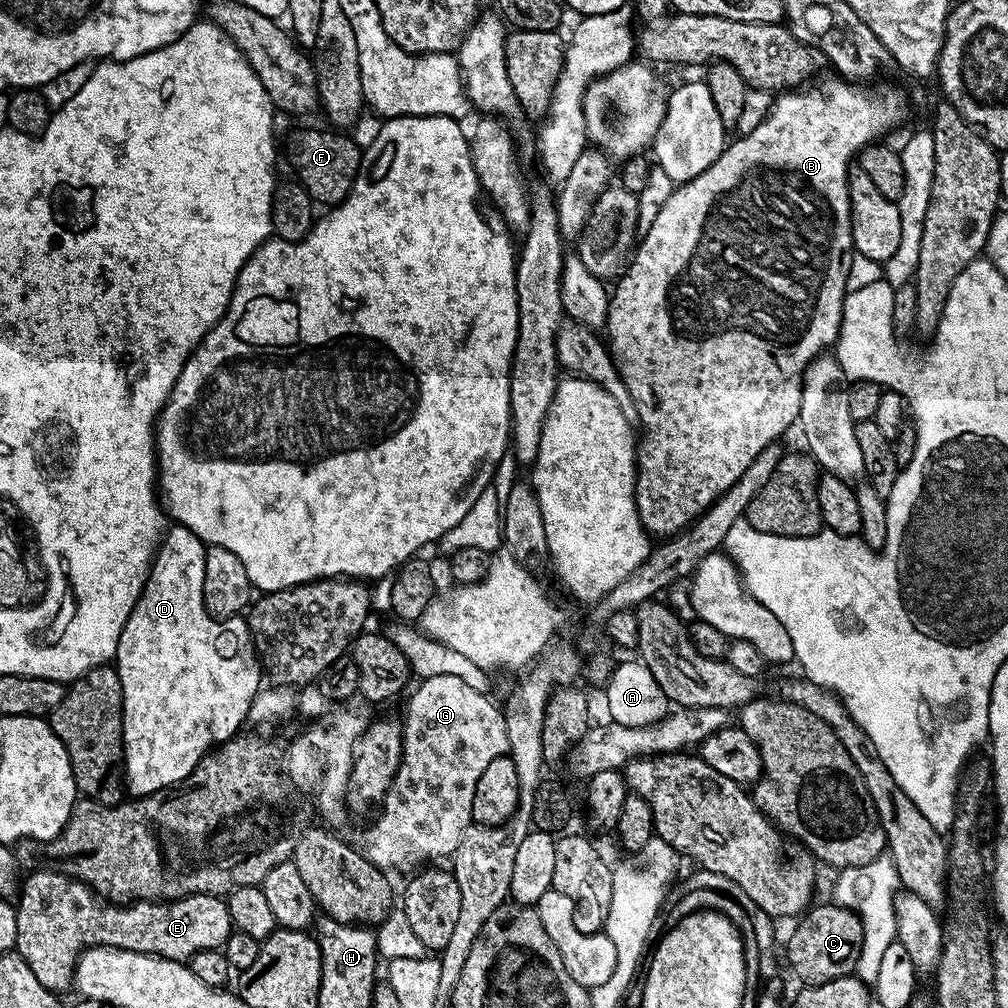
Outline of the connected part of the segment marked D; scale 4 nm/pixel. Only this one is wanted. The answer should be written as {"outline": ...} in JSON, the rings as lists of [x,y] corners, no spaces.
{"outline":[[[172,526],[165,531],[157,547],[156,555],[152,557],[152,566],[148,570],[148,580],[144,584],[144,589],[140,591],[140,597],[130,614],[130,618],[126,618],[126,626],[122,630],[122,638],[118,642],[118,650],[114,657],[114,667],[122,682],[122,698],[124,699],[122,775],[127,791],[136,798],[150,796],[153,792],[163,792],[164,789],[179,784],[180,781],[190,775],[198,766],[198,762],[213,746],[232,739],[243,729],[240,727],[245,727],[250,706],[257,694],[262,691],[262,683],[260,684],[260,680],[262,681],[260,657],[256,654],[256,647],[248,629],[247,619],[243,615],[238,615],[231,616],[229,620],[217,620],[206,610],[204,591],[202,590],[204,567],[206,566],[205,551],[206,545],[204,541],[199,540],[188,528]]]}

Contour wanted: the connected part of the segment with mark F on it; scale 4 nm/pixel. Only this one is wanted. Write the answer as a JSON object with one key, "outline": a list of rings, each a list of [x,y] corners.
{"outline":[[[304,128],[292,136],[288,144],[288,156],[292,159],[295,179],[308,189],[313,205],[325,204],[331,210],[350,194],[354,178],[360,173],[361,145],[356,145],[348,134],[339,134],[334,130],[319,132],[316,128]]]}

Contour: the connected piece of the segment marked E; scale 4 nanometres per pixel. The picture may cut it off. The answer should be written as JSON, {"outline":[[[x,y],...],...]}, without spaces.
{"outline":[[[45,868],[39,870],[32,870],[23,877],[22,883],[19,885],[19,899],[15,902],[14,907],[16,910],[16,921],[18,922],[18,934],[16,935],[15,953],[26,962],[26,966],[30,966],[30,970],[34,970],[34,978],[38,978],[38,982],[42,982],[42,986],[46,986],[46,990],[57,994],[64,994],[67,988],[71,989],[74,984],[74,977],[76,975],[76,961],[80,958],[80,953],[85,948],[121,948],[122,950],[130,950],[131,952],[141,952],[147,956],[161,956],[167,960],[179,960],[187,962],[191,956],[198,954],[202,950],[210,950],[211,948],[223,949],[227,938],[234,931],[232,926],[232,919],[230,918],[230,910],[228,909],[227,899],[219,896],[184,896],[181,900],[174,900],[165,902],[162,900],[137,900],[121,904],[119,906],[108,902],[101,903],[98,899],[96,901],[97,893],[88,885],[82,883],[80,880],[75,880],[73,876],[67,876],[61,872],[51,872]]]}

